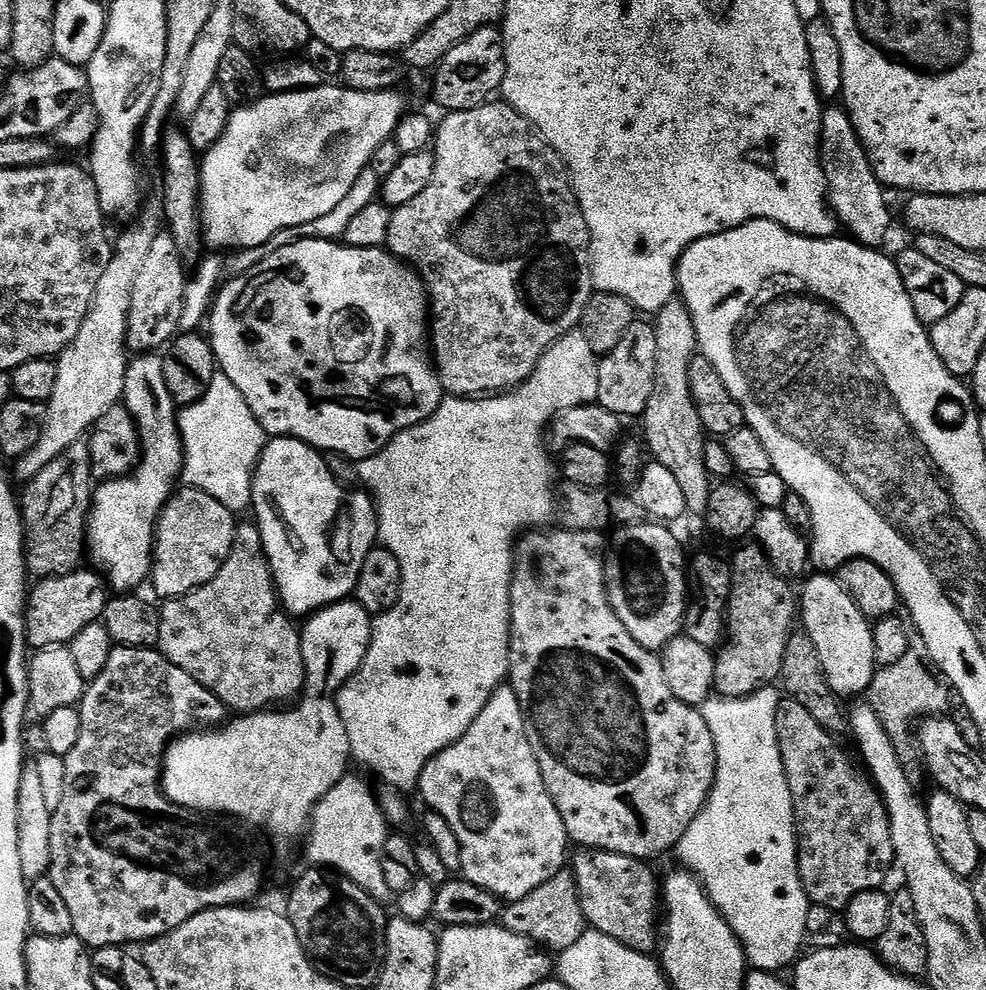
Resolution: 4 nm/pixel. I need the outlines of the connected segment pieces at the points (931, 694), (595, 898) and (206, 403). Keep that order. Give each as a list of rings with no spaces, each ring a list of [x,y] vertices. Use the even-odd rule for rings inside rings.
[[[916,642],[894,666],[877,667],[866,693],[866,702],[878,714],[886,734],[894,742],[894,750],[909,773],[921,771],[920,745],[914,735],[919,721],[929,716],[944,716],[954,700],[954,692],[923,643]]]
[[[613,852],[577,853],[571,857],[570,871],[580,886],[585,921],[595,931],[622,942],[622,946],[651,953],[658,944],[658,921],[662,916],[662,880],[659,875],[656,877],[653,865]]]
[[[216,375],[204,397],[196,404],[187,405],[178,419],[180,441],[184,443],[183,483],[210,494],[210,498],[218,498],[234,514],[247,513],[252,503],[252,479],[256,463],[264,453],[266,433],[238,386],[230,378]]]

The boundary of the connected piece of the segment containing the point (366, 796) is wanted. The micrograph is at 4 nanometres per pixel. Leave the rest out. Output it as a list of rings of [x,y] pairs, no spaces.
[[[349,774],[340,779],[338,786],[334,786],[330,794],[316,803],[316,809],[312,811],[310,831],[306,836],[308,856],[313,865],[339,872],[341,876],[366,890],[370,898],[387,905],[394,896],[382,874],[382,846],[389,835],[390,825],[384,818],[377,793],[372,793],[362,777]]]

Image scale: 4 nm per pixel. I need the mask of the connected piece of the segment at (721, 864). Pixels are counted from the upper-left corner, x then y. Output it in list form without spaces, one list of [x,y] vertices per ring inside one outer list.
[[[772,686],[759,688],[754,694],[743,696],[742,698],[730,698],[729,696],[716,694],[713,695],[711,700],[703,704],[702,711],[706,718],[706,726],[710,726],[710,734],[714,734],[716,781],[706,806],[700,811],[698,818],[694,818],[694,822],[690,822],[690,830],[686,830],[686,834],[682,834],[682,842],[678,846],[678,853],[680,852],[680,860],[684,863],[681,865],[699,880],[700,885],[704,887],[704,893],[710,898],[710,902],[720,911],[722,918],[726,918],[730,930],[734,930],[738,942],[744,947],[744,957],[748,959],[749,965],[757,972],[780,974],[783,973],[783,968],[791,969],[802,955],[800,947],[803,946],[804,940],[806,944],[806,937],[809,935],[808,927],[806,926],[806,914],[810,907],[810,901],[800,881],[800,867],[796,857],[798,851],[796,811],[794,810],[794,802],[790,794],[790,786],[786,782],[786,770],[782,766],[782,754],[778,746],[776,715],[778,714],[778,706],[782,696],[779,691],[776,693],[774,689],[775,687]]]

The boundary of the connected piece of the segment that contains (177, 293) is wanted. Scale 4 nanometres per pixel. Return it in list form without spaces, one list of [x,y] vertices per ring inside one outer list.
[[[162,230],[158,234],[158,238],[154,238],[154,242],[150,242],[150,251],[148,257],[144,259],[144,263],[138,273],[138,279],[134,281],[134,294],[130,294],[130,314],[128,315],[128,351],[132,354],[156,354],[161,350],[167,349],[172,341],[176,339],[180,332],[180,323],[182,322],[182,298],[184,297],[184,286],[186,283],[186,265],[182,254],[178,254],[178,246],[174,243],[174,238],[167,230]]]

